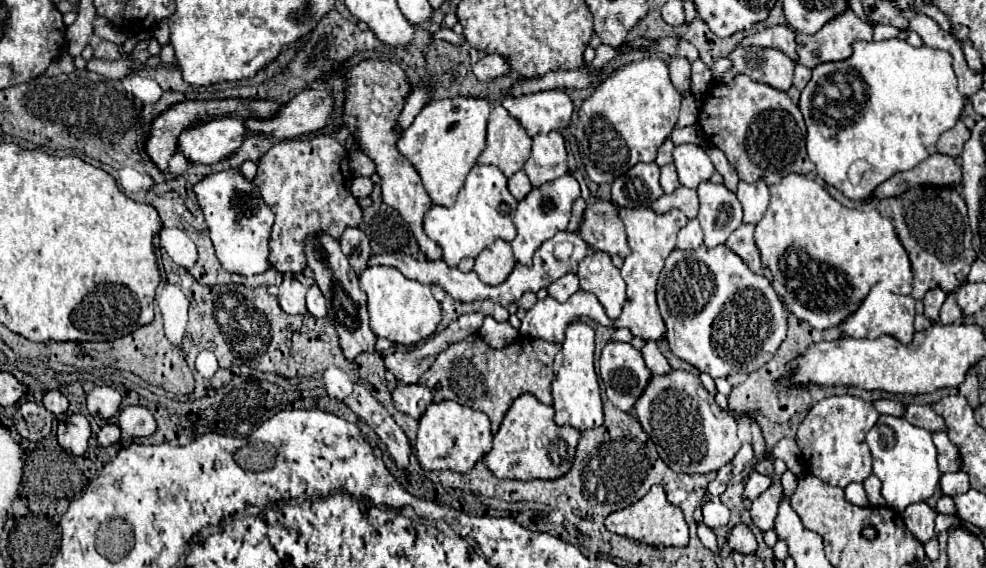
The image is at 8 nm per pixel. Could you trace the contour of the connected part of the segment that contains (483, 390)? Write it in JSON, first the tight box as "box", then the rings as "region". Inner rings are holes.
{"box":[422,334,560,434],"region":[[[472,334],[466,340],[450,344],[436,356],[430,370],[422,374],[422,384],[432,390],[434,402],[454,400],[462,406],[470,406],[474,410],[484,412],[492,422],[492,432],[496,434],[506,410],[520,394],[528,392],[534,394],[542,404],[552,404],[552,362],[560,348],[560,344],[520,336],[512,344],[496,350],[488,346],[478,334]]]}

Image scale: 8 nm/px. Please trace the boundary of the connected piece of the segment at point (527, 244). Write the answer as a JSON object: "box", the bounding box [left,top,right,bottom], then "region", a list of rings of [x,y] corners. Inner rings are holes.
{"box":[510,174,580,266],"region":[[[566,174],[560,180],[554,180],[552,184],[544,184],[540,188],[532,188],[532,192],[522,202],[518,202],[516,216],[514,216],[514,226],[516,226],[518,234],[510,244],[512,244],[512,250],[514,250],[514,258],[520,264],[524,264],[524,266],[532,264],[532,256],[542,246],[542,242],[550,240],[556,232],[566,230],[568,220],[570,220],[572,202],[578,196],[580,196],[580,186],[578,186],[576,178]]]}

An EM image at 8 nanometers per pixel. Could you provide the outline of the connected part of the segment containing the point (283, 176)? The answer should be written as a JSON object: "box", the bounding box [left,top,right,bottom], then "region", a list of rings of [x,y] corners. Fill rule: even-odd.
{"box":[254,136,362,274],"region":[[[304,136],[278,142],[260,158],[254,182],[276,216],[270,238],[270,260],[278,272],[298,274],[306,268],[304,236],[308,232],[328,232],[340,238],[344,228],[360,224],[362,210],[352,192],[348,192],[348,184],[352,182],[348,152],[334,136]]]}

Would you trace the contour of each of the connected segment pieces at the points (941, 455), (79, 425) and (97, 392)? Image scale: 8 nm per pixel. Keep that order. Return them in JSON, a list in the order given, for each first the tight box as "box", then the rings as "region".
[{"box":[932,432,962,472],"region":[[[946,432],[932,434],[934,444],[938,448],[938,468],[940,472],[958,472],[962,468],[962,456],[958,446],[948,438]]]},{"box":[58,414,90,456],"region":[[[70,414],[58,424],[58,444],[74,456],[86,452],[90,434],[90,422],[82,414]]]},{"box":[86,386,122,420],"region":[[[98,386],[86,396],[86,400],[88,400],[88,412],[92,416],[100,416],[106,420],[118,412],[122,396],[112,386]]]}]

